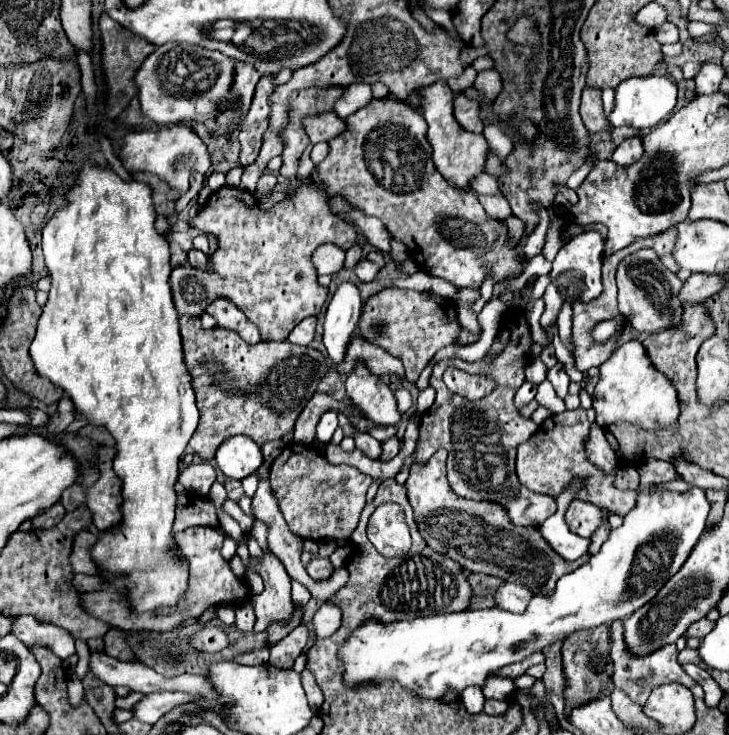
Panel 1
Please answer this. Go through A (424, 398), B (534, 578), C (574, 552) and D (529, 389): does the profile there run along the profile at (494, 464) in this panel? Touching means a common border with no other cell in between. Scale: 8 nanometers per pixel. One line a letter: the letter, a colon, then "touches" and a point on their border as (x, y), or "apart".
A: touches (434, 400)
B: touches (471, 499)
C: touches (547, 517)
D: touches (514, 396)

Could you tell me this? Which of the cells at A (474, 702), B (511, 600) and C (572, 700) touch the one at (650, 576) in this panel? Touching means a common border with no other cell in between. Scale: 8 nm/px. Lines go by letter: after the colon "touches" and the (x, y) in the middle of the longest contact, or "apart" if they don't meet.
A: touches (470, 685)
B: touches (516, 613)
C: touches (586, 628)

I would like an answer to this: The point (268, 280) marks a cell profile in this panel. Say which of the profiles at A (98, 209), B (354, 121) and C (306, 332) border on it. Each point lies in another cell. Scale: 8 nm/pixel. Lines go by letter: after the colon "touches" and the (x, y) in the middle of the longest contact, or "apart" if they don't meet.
A: touches (172, 292)
B: touches (322, 188)
C: touches (298, 323)

